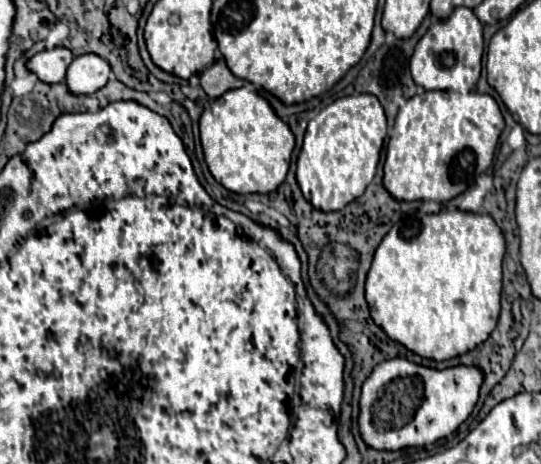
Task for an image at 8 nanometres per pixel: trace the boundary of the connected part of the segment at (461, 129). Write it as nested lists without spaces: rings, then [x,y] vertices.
[[[424,91],[408,99],[398,111],[396,123],[386,149],[384,161],[384,189],[398,201],[438,201],[446,203],[464,193],[472,181],[484,173],[494,159],[498,137],[504,129],[504,117],[498,103],[490,95],[478,91],[460,95],[456,91]]]

